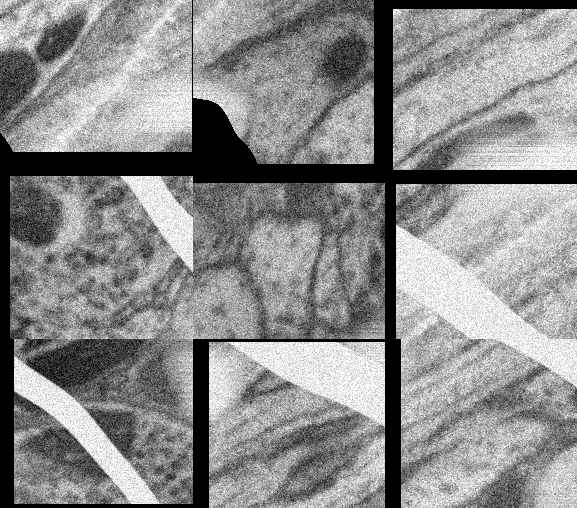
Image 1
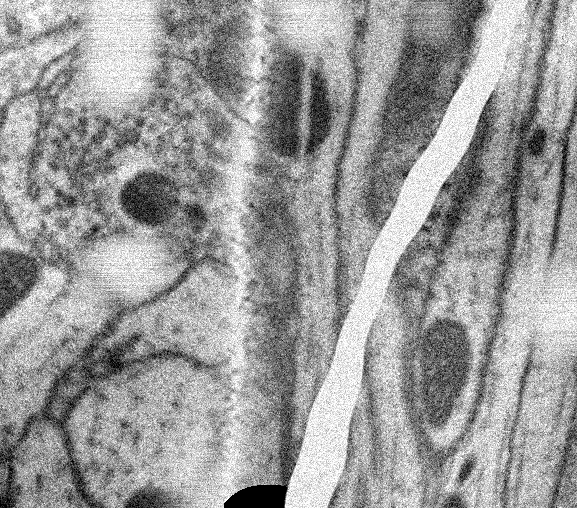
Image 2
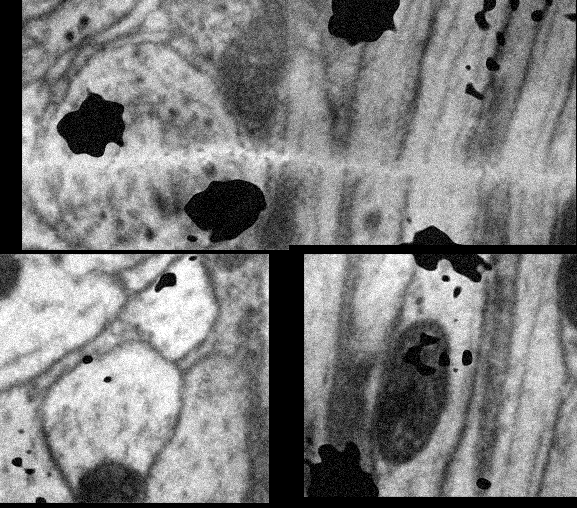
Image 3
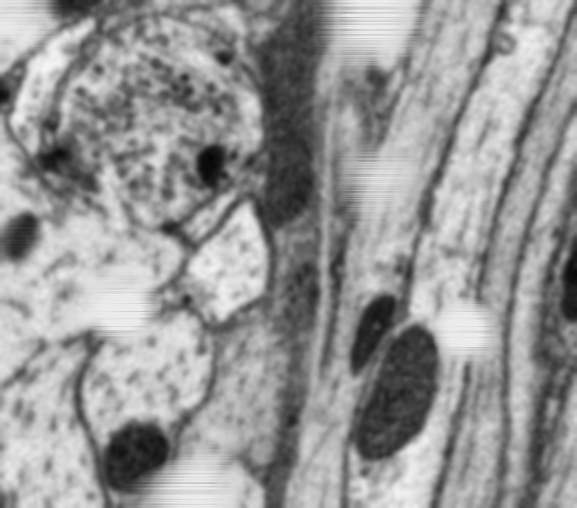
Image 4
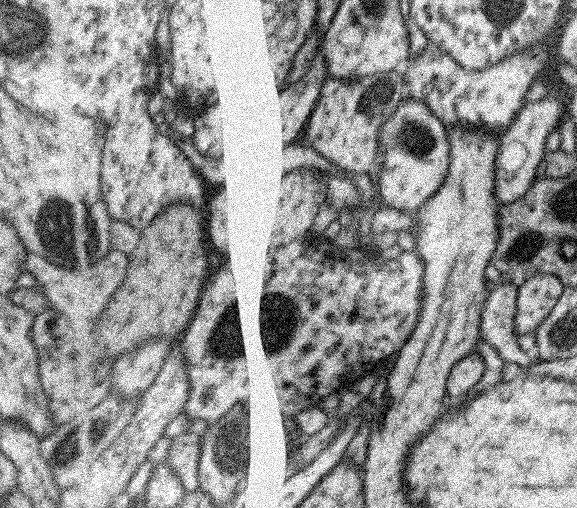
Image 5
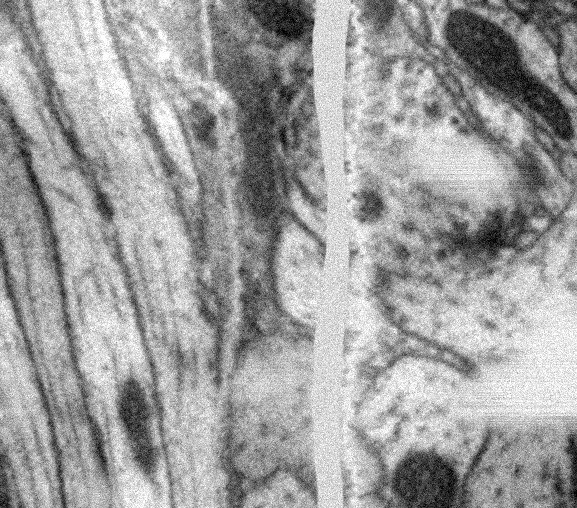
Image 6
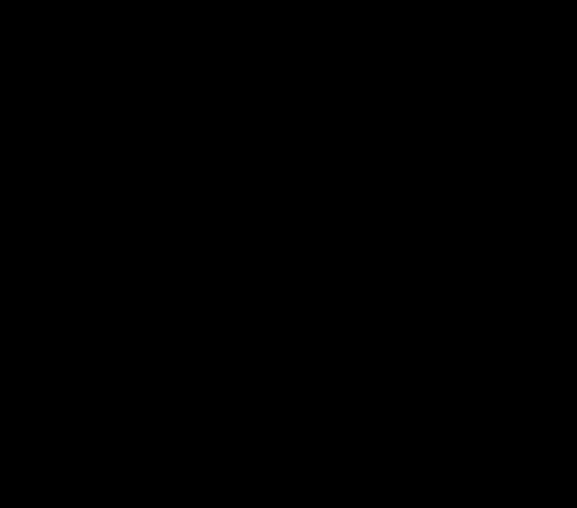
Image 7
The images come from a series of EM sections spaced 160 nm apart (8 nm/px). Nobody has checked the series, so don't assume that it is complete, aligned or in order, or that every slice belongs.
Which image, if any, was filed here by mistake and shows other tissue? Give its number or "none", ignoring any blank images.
5

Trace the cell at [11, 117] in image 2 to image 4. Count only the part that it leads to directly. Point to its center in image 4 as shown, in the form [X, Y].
[43, 71]

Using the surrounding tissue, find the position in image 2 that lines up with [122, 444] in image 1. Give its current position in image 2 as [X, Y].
[186, 116]

